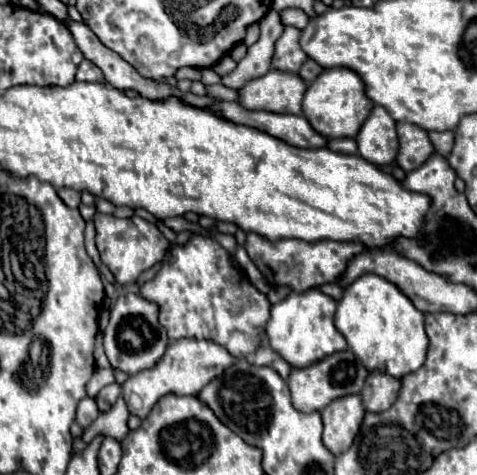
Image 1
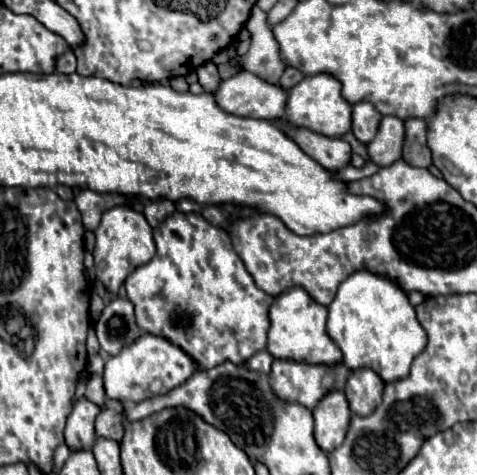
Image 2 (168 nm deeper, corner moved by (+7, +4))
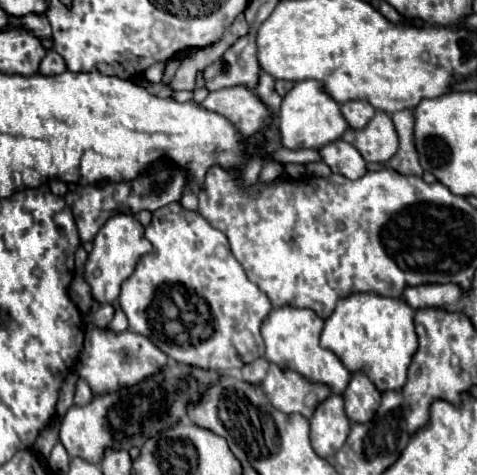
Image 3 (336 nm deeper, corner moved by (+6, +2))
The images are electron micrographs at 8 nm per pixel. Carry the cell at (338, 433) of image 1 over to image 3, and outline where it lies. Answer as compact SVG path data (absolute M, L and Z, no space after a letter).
M331 394L323 400L311 422L311 446L321 458L331 458L343 444L349 434L349 420L343 410L343 400L339 394Z

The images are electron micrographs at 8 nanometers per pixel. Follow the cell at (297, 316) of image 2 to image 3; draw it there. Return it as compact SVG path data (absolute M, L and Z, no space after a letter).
M275 308L267 322L261 328L263 340L265 340L265 360L271 364L277 364L279 368L293 370L311 384L325 384L333 394L341 394L345 390L345 384L349 384L349 370L341 364L341 360L331 352L319 346L319 336L323 330L323 320L307 308Z

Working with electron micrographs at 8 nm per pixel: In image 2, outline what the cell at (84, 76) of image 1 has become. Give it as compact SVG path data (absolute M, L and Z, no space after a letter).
M68 50L66 54L62 54L56 62L56 70L62 74L74 74L76 72L76 56L72 50Z

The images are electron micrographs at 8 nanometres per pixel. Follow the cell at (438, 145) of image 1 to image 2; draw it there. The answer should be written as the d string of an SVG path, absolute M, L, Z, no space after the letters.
M410 118L406 124L406 142L404 142L404 160L418 168L428 168L432 164L432 152L426 144L428 122L422 118Z

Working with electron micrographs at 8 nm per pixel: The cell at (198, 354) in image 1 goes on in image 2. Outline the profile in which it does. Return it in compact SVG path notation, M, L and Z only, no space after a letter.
M146 334L140 336L132 346L126 346L118 356L110 356L104 366L104 388L106 396L120 402L142 402L158 394L168 394L176 386L184 384L198 370L196 362L180 350L180 346L166 338Z

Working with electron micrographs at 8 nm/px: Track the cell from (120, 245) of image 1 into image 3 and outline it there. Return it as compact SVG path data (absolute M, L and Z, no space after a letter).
M127 214L111 216L103 224L103 228L97 232L97 236L93 240L93 250L89 252L87 262L85 262L83 276L85 276L85 282L91 288L91 296L99 304L115 302L117 296L119 296L119 288L121 288L123 280L133 274L135 264L149 250L151 250L151 244L143 236L143 226L133 216L127 216Z

